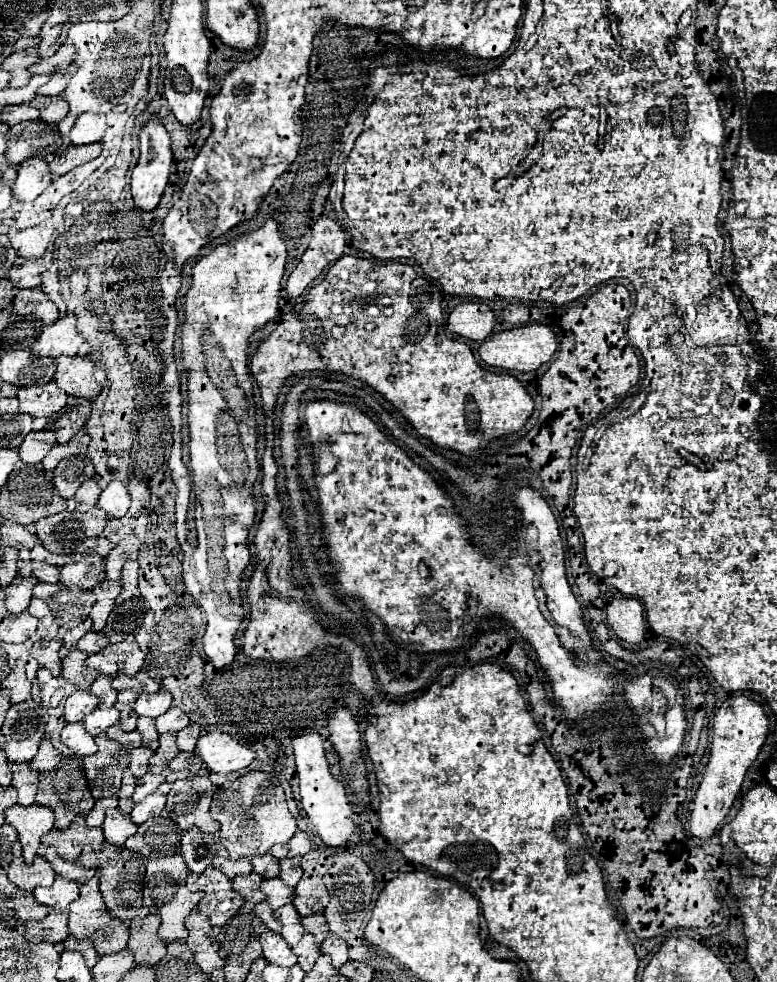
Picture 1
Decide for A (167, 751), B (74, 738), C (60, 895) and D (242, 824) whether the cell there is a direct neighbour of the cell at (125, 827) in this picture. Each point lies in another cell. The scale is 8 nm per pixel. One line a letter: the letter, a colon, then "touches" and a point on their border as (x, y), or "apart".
A: apart
B: apart
C: apart
D: apart

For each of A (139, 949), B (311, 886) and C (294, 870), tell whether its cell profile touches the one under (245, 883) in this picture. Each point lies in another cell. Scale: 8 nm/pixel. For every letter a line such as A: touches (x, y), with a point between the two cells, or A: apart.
A: apart
B: apart
C: apart

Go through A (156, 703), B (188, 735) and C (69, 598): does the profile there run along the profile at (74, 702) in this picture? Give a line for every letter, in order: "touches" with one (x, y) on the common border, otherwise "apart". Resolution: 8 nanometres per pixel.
A: apart
B: apart
C: apart

